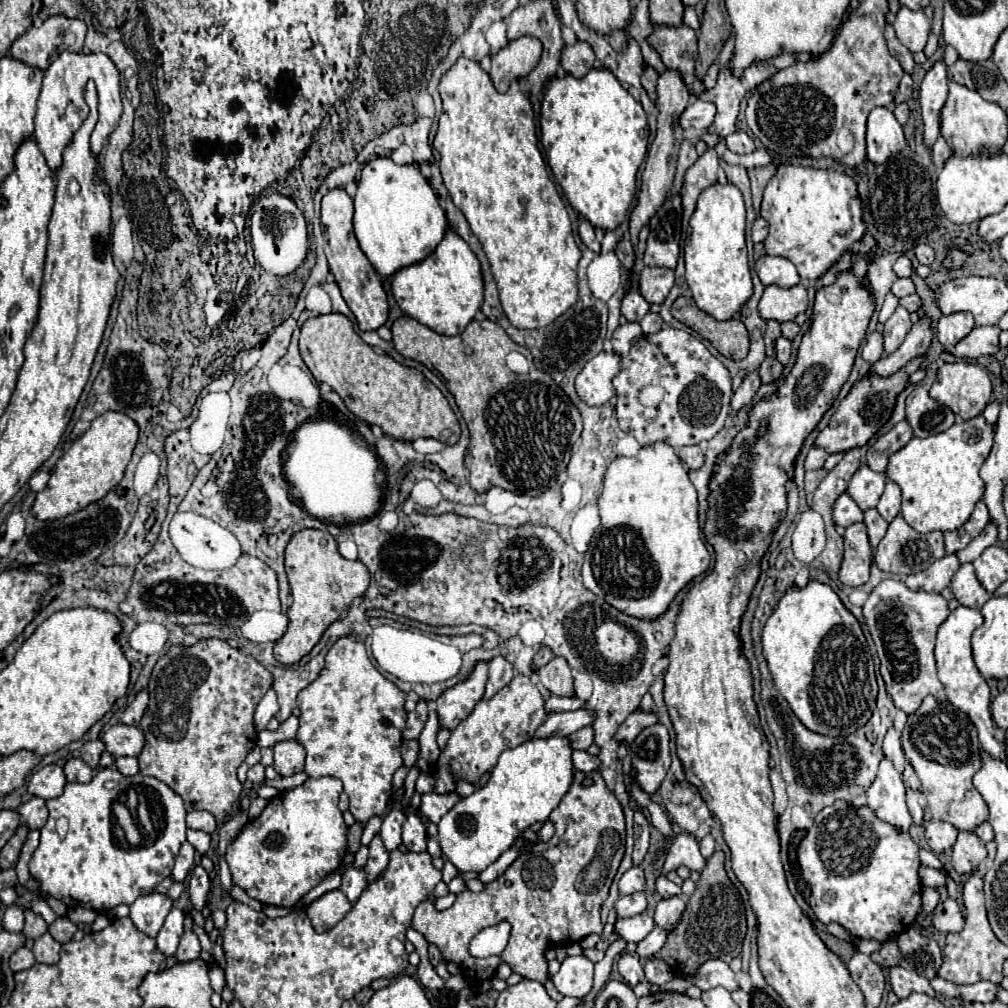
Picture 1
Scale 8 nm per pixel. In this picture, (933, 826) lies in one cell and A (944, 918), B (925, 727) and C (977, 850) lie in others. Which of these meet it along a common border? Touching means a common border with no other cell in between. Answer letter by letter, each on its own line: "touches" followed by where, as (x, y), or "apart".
A: apart
B: touches (947, 822)
C: touches (954, 842)

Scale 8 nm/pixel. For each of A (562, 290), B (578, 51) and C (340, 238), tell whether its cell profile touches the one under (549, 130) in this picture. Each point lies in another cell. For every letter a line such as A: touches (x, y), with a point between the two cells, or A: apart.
A: touches (556, 186)
B: touches (580, 77)
C: apart

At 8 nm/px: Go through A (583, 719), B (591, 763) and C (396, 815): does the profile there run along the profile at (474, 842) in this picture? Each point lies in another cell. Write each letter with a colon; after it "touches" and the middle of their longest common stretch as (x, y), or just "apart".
A: touches (551, 737)
B: touches (571, 760)
C: apart

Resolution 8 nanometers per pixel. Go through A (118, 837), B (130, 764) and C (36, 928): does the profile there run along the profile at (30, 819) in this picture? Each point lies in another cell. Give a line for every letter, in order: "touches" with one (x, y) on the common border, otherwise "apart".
A: touches (47, 815)
B: apart
C: apart

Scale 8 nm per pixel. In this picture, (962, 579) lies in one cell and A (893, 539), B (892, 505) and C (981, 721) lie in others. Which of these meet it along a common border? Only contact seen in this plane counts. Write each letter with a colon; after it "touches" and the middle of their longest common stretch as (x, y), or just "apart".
A: apart
B: apart
C: touches (970, 607)

